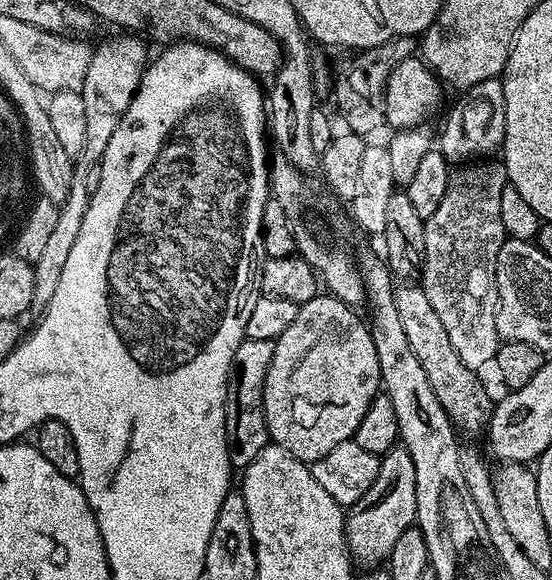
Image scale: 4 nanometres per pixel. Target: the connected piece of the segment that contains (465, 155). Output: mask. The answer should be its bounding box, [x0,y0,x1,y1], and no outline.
[439,78,505,164]

